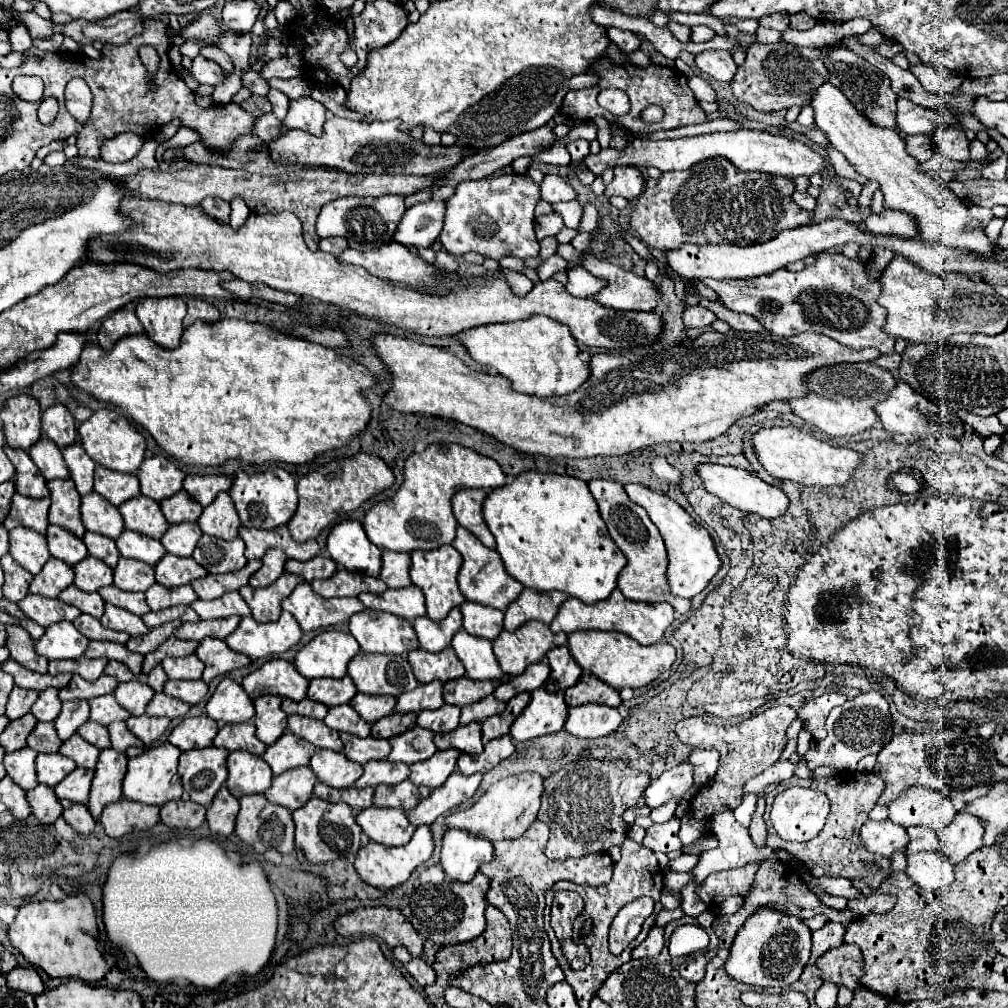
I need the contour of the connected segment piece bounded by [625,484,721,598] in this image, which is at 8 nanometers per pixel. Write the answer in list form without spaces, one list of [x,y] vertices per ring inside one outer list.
[[[627,484],[625,486],[629,498],[633,502],[637,502],[639,506],[643,506],[649,514],[649,518],[653,520],[653,524],[659,528],[667,552],[669,552],[669,568],[667,568],[667,580],[671,586],[671,592],[675,596],[681,598],[693,598],[699,592],[703,592],[707,588],[707,584],[711,582],[711,578],[719,572],[721,568],[721,560],[719,554],[715,550],[715,544],[709,536],[709,532],[697,524],[675,500],[671,500],[665,494],[657,494],[641,484]]]

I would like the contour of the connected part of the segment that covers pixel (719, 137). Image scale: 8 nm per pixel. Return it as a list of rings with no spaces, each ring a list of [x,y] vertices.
[[[731,130],[731,132],[713,132],[713,134],[703,134],[703,136],[691,136],[691,138],[679,138],[679,140],[641,140],[635,138],[625,150],[617,152],[613,148],[601,150],[599,154],[589,154],[583,162],[585,166],[601,176],[605,168],[613,166],[655,166],[661,172],[669,170],[687,170],[703,160],[711,158],[727,158],[731,164],[735,164],[739,170],[757,170],[757,172],[769,172],[769,174],[779,174],[787,178],[797,178],[797,176],[811,176],[815,172],[821,172],[827,164],[825,160],[807,148],[803,142],[789,140],[783,136],[773,136],[769,132],[759,132],[759,130]]]

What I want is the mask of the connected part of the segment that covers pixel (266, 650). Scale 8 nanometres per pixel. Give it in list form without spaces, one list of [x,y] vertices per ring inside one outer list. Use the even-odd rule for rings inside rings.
[[[281,612],[279,620],[271,624],[259,624],[251,616],[241,618],[241,624],[225,638],[225,642],[231,650],[249,658],[269,658],[297,646],[301,634],[295,618],[289,612]]]

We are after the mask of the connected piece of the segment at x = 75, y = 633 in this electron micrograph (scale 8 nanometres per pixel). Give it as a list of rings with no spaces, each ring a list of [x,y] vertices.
[[[59,622],[45,630],[45,634],[35,642],[35,650],[47,660],[77,660],[87,650],[87,644],[89,640],[71,622]]]

